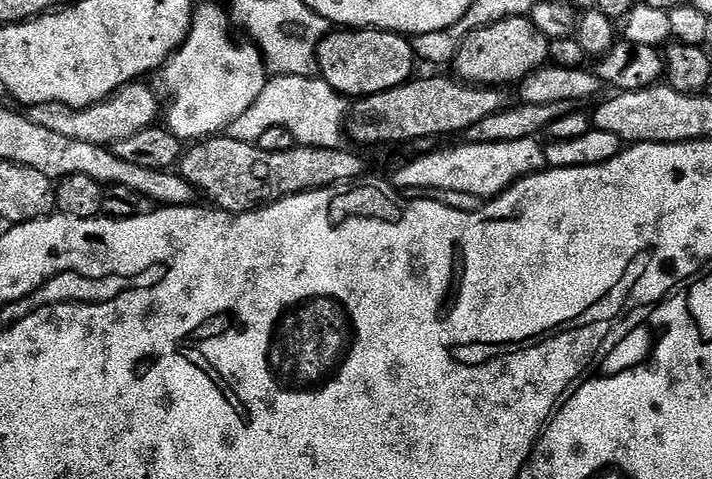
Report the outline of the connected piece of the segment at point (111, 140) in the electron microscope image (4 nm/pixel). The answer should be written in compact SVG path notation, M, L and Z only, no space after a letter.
M133 82L125 84L113 96L88 108L75 109L65 104L34 104L27 109L26 115L30 122L34 122L34 126L54 130L54 134L62 134L62 138L74 138L78 142L90 142L106 148L157 123L162 112L162 100L157 89L152 88L147 88L144 82Z

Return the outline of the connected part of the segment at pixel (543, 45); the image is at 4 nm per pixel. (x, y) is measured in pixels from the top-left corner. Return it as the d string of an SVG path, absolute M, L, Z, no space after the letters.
M528 16L506 18L497 24L476 29L464 39L456 52L455 75L473 86L515 85L549 63L549 43Z

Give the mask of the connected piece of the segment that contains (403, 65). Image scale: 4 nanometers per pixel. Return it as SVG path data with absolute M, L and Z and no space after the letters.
M344 28L329 31L324 41L318 46L316 67L319 79L326 81L339 95L345 98L359 98L382 94L386 90L394 90L413 79L412 72L418 67L412 42L407 35L399 32L385 32L382 28Z

